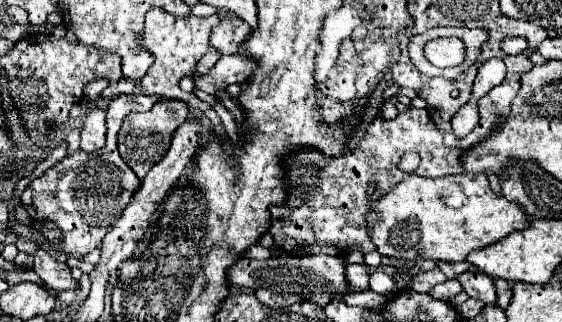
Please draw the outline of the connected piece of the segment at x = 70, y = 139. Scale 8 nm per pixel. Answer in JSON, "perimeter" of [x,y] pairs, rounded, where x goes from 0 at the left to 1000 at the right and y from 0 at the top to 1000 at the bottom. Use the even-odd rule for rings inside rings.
{"perimeter":[[[132,391],[132,398],[121,410],[121,422],[117,422],[117,441],[121,441],[117,478],[121,478],[121,484],[132,478],[135,460],[142,460],[142,404],[146,404],[146,391]]]}

